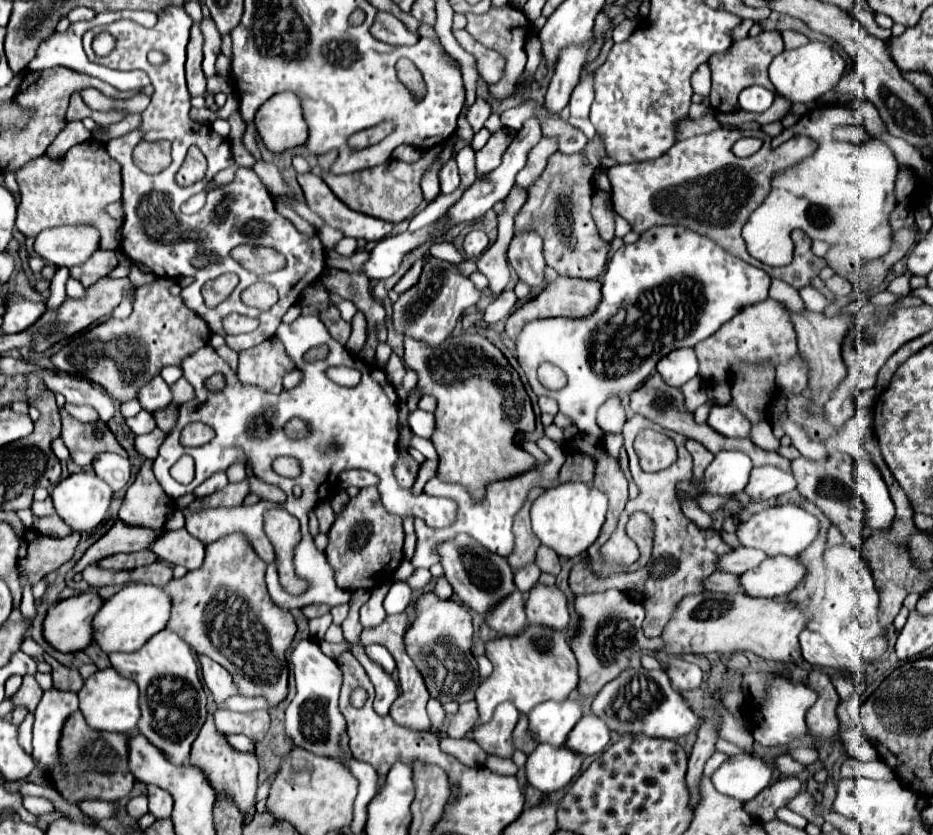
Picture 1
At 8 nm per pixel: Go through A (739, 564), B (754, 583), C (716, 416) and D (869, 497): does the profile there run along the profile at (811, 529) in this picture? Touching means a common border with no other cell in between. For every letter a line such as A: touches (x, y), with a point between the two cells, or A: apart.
A: touches (756, 549)
B: touches (783, 554)
C: apart
D: apart

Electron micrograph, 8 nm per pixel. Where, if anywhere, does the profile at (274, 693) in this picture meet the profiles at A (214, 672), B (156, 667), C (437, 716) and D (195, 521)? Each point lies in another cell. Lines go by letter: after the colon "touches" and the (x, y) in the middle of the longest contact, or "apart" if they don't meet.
A: touches (225, 668)
B: touches (184, 639)
C: apart
D: touches (259, 558)

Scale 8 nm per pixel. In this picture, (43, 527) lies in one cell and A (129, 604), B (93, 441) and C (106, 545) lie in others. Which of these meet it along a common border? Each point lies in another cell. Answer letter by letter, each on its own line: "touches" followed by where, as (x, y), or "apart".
A: apart
B: apart
C: apart

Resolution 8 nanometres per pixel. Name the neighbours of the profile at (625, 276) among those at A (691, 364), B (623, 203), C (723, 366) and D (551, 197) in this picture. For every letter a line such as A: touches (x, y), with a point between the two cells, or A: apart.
A: touches (670, 352)
B: touches (715, 242)
C: touches (729, 319)
D: touches (604, 269)

